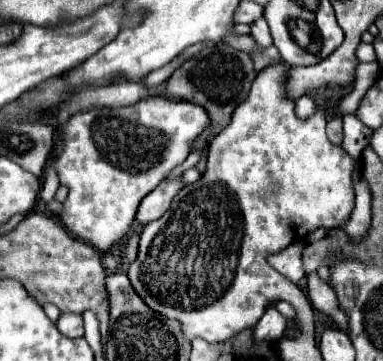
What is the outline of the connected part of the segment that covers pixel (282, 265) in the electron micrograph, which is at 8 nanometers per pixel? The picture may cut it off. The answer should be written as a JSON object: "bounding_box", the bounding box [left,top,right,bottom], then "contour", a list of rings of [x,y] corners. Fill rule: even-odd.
{"bounding_box":[267,240,307,282],"contour":[[[303,240],[295,242],[287,250],[271,254],[267,258],[267,262],[277,272],[281,272],[285,278],[289,278],[291,282],[299,282],[305,276],[305,270],[303,270],[303,264],[301,264],[301,252],[303,252],[305,246],[307,246],[307,242],[303,242]]]}

